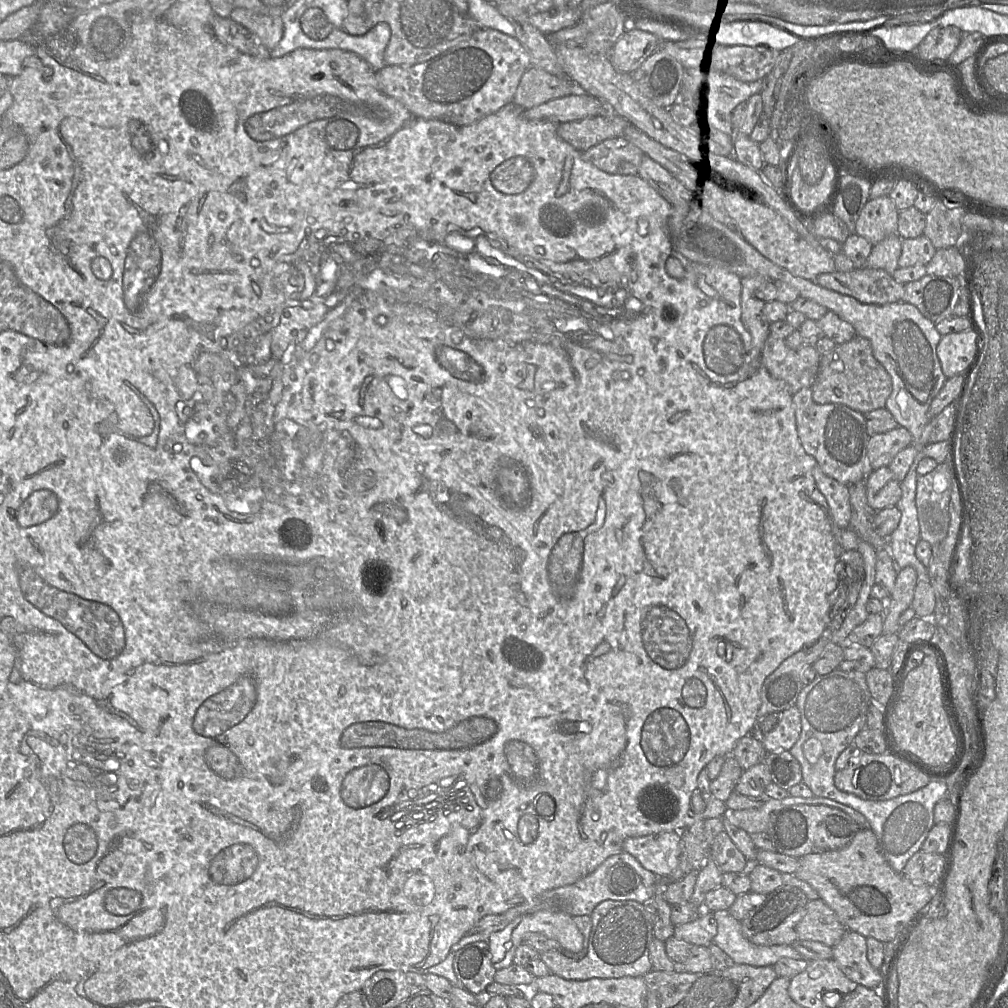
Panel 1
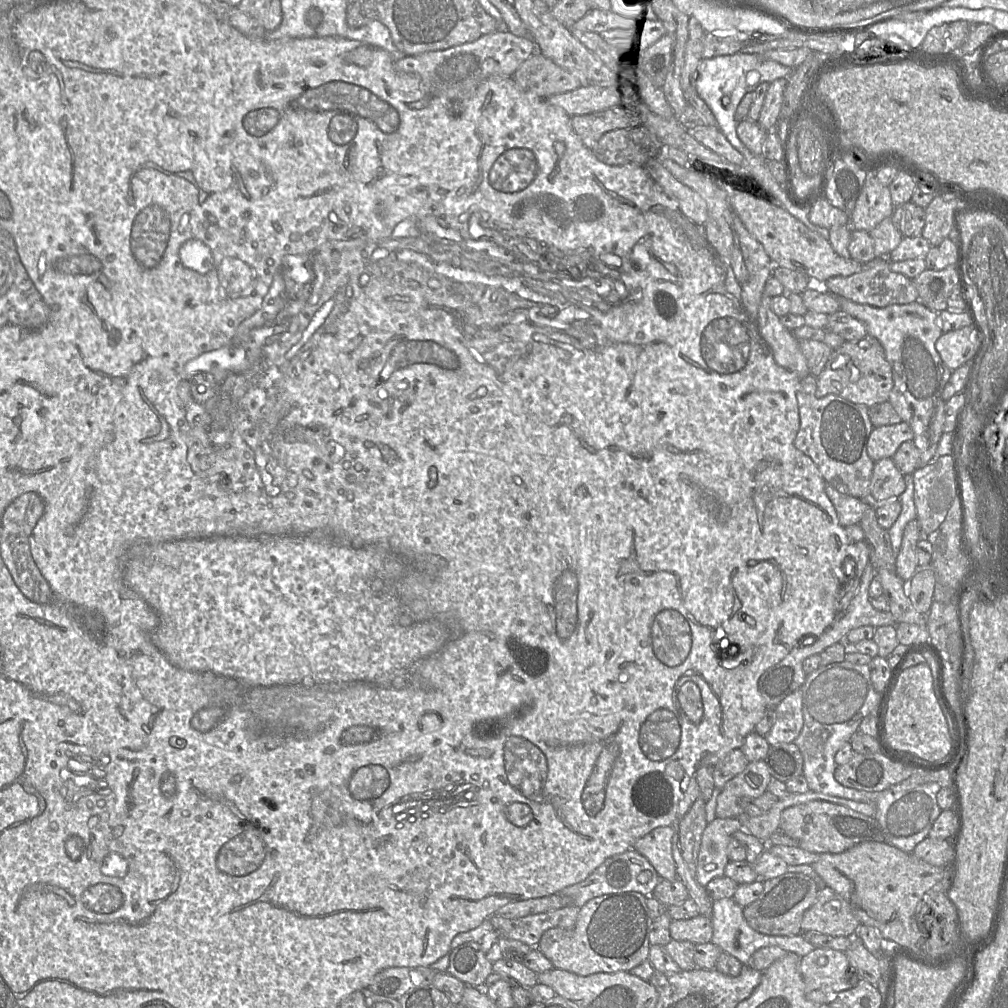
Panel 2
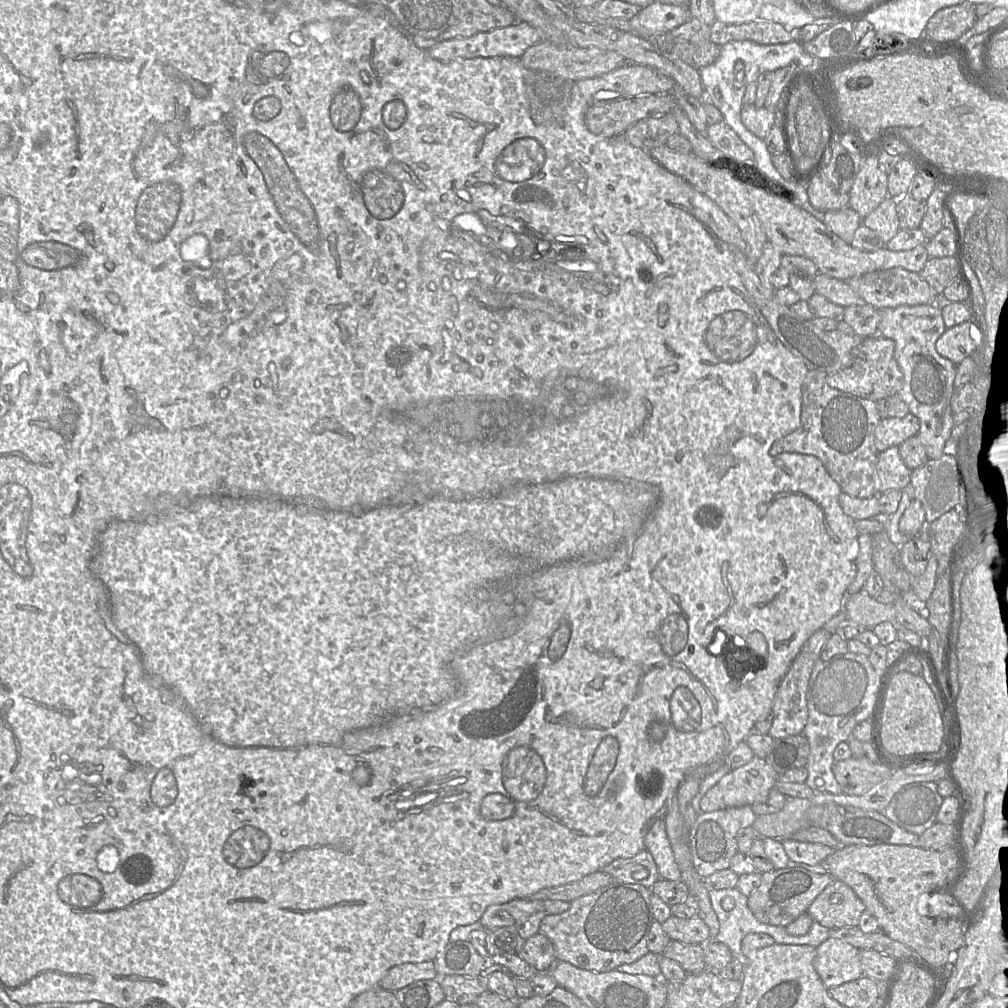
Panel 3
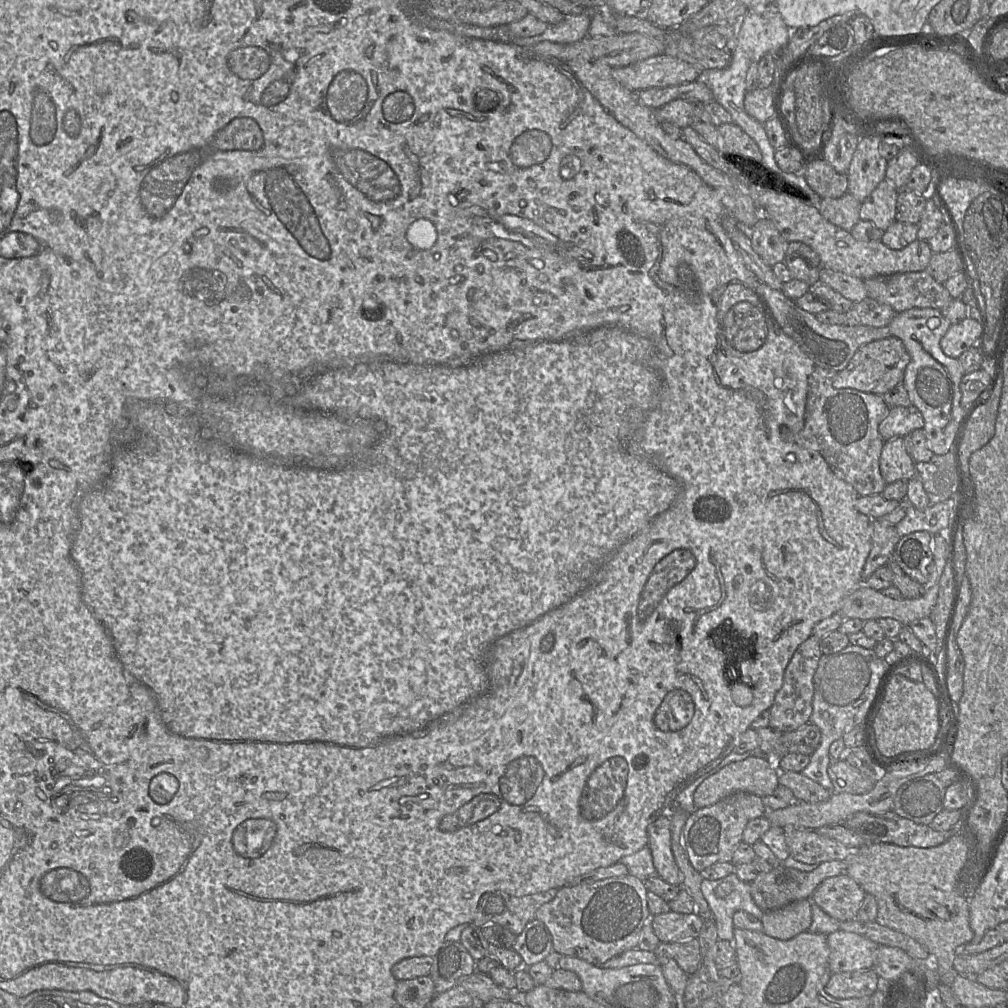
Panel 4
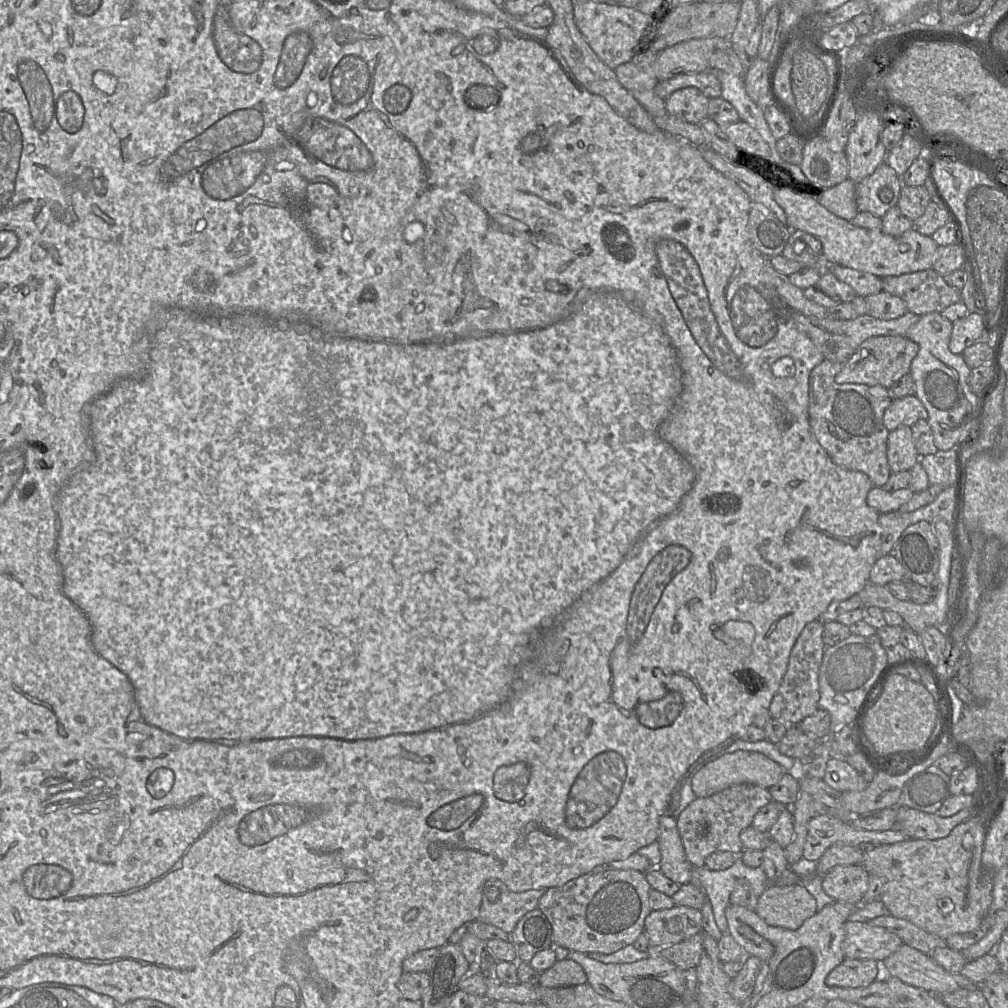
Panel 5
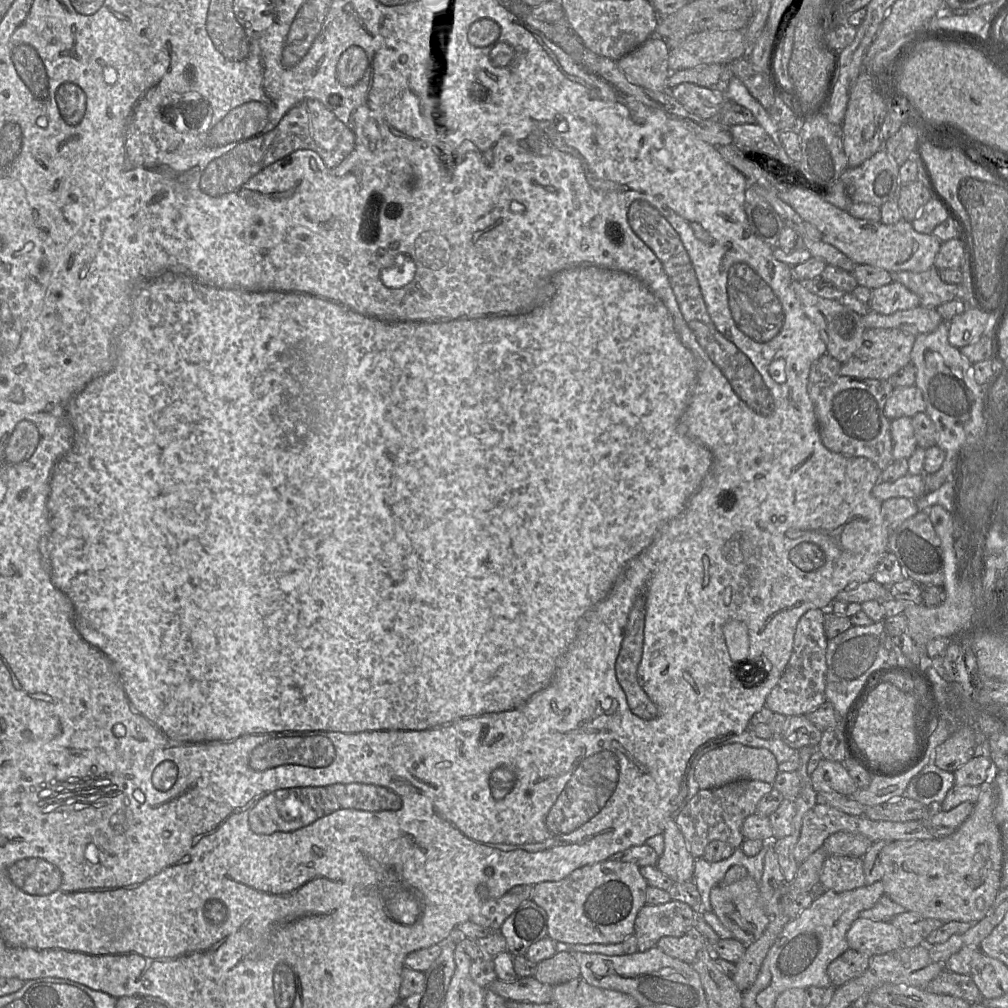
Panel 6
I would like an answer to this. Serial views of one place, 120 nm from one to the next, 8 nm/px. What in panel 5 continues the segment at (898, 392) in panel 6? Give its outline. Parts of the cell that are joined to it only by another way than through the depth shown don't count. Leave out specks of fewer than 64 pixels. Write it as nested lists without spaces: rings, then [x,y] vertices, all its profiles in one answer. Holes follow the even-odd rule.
[[[916,395],[893,399],[883,415],[883,424],[893,431],[899,426],[912,426],[918,420],[928,420],[928,412]]]

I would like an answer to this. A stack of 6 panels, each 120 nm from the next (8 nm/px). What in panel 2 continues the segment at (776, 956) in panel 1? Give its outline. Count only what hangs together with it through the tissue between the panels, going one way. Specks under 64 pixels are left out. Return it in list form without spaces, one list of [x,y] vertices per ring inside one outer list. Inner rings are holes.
[[[733,898],[714,900],[711,920],[713,926],[711,942],[737,958],[744,966],[751,967],[753,953],[762,947],[778,946],[787,952],[796,953],[801,958],[815,949],[811,943],[804,939],[803,932],[793,936],[771,936],[753,930],[744,918],[743,908]]]

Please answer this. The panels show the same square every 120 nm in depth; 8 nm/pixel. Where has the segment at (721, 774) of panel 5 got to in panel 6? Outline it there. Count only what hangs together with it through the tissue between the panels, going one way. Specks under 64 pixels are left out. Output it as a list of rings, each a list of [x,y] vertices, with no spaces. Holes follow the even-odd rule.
[[[740,743],[722,745],[700,756],[694,766],[694,778],[699,789],[722,787],[738,780],[755,780],[773,784],[778,771],[778,762],[768,749],[746,746]]]

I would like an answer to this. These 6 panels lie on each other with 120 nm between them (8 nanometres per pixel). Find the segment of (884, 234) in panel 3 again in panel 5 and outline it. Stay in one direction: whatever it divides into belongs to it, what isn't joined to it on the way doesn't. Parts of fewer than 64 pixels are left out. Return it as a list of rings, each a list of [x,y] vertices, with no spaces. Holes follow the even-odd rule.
[[[886,162],[881,163],[875,171],[855,184],[858,211],[870,212],[882,218],[886,212],[897,205],[902,190],[902,179]]]

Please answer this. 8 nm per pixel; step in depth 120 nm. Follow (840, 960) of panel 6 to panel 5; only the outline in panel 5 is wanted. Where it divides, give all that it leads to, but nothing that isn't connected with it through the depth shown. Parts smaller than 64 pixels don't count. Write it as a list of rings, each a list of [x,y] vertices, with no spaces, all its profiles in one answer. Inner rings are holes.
[[[872,959],[844,960],[826,977],[828,986],[843,988],[866,987],[873,983],[879,975],[883,975],[881,962]]]

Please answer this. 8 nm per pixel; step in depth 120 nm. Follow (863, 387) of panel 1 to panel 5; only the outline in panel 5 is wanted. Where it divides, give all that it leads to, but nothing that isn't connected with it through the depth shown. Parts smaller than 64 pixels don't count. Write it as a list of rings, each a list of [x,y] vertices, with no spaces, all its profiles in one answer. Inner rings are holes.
[[[889,335],[868,338],[843,364],[841,371],[835,376],[835,382],[881,385],[889,388],[903,375],[910,372],[911,362],[918,350],[918,344],[906,336]]]

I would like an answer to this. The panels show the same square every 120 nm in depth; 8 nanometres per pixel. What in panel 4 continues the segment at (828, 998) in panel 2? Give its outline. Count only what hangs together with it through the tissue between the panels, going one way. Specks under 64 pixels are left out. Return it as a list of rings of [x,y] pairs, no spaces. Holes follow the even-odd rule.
[[[837,930],[827,936],[832,974],[873,968],[879,945],[852,932]]]

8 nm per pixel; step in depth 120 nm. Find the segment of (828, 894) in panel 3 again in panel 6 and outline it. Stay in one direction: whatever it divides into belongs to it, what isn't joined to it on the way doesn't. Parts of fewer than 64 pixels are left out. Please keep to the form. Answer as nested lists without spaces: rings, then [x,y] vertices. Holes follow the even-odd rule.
[[[829,855],[820,875],[825,890],[844,892],[865,885],[863,858]]]

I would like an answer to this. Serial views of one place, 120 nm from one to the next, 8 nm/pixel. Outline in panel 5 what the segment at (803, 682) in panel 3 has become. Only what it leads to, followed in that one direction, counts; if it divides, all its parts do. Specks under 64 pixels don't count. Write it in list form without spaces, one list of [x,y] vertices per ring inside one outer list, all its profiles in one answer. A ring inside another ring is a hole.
[[[817,619],[803,628],[791,649],[786,673],[768,708],[771,717],[785,725],[795,725],[818,709],[819,667],[825,648],[823,624]]]

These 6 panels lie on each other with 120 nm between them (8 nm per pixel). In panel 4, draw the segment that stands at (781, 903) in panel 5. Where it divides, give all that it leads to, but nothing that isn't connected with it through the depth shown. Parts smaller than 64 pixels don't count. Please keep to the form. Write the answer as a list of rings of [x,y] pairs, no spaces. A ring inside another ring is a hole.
[[[810,898],[793,901],[780,909],[764,911],[761,922],[768,936],[789,940],[809,929],[812,923]]]

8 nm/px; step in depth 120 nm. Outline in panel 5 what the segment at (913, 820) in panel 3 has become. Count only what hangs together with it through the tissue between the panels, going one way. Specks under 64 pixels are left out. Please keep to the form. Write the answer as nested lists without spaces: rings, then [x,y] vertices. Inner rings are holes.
[[[933,764],[904,784],[898,806],[936,814],[949,796],[950,776]]]

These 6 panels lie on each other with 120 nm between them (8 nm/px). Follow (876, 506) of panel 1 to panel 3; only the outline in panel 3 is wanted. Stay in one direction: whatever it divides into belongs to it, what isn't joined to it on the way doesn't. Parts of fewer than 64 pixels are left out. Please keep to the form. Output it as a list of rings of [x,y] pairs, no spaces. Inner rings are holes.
[[[897,446],[889,447],[879,453],[876,473],[879,494],[910,487],[911,470],[902,460]]]

